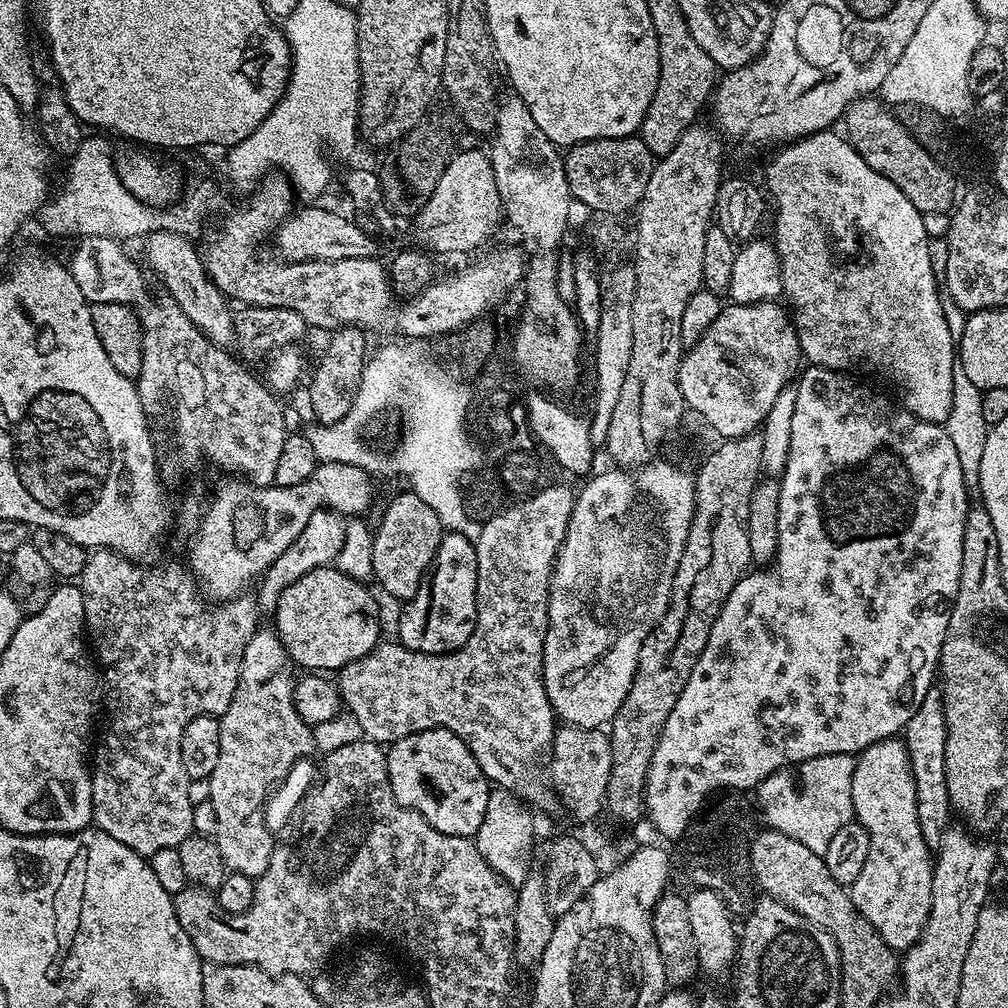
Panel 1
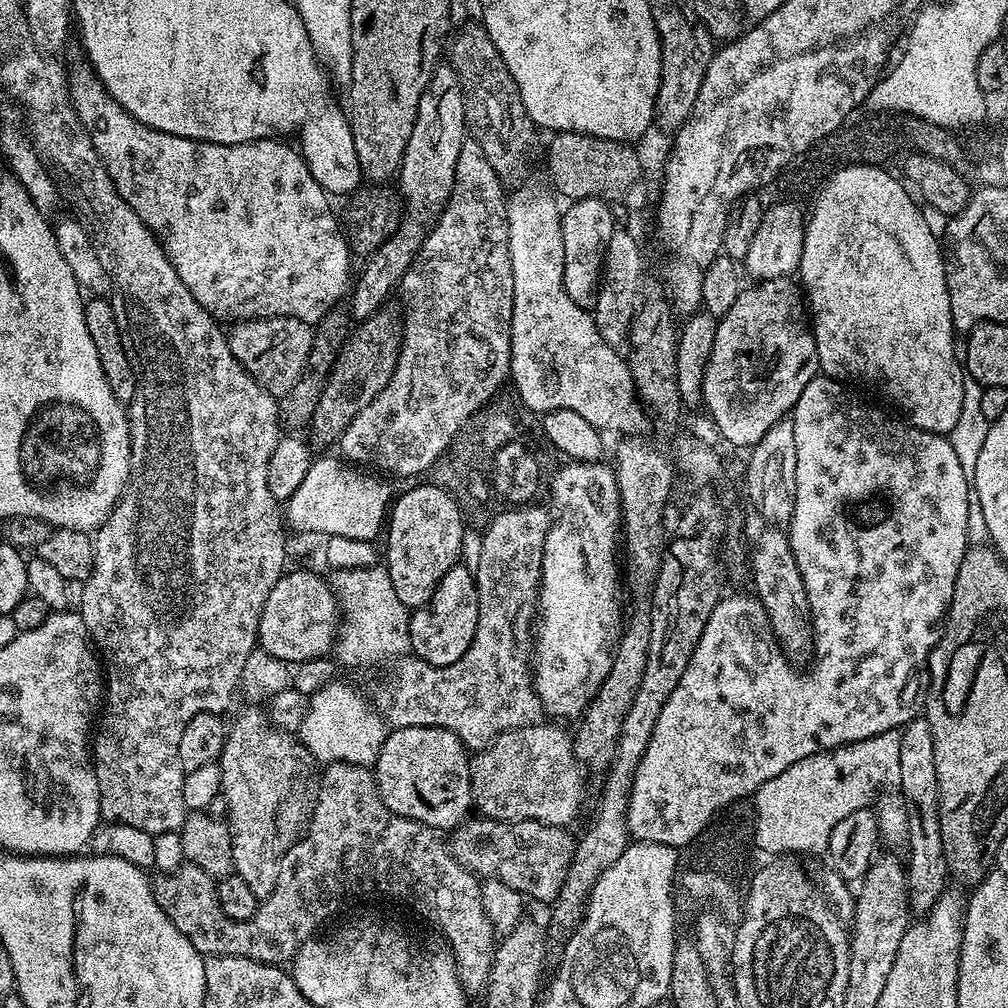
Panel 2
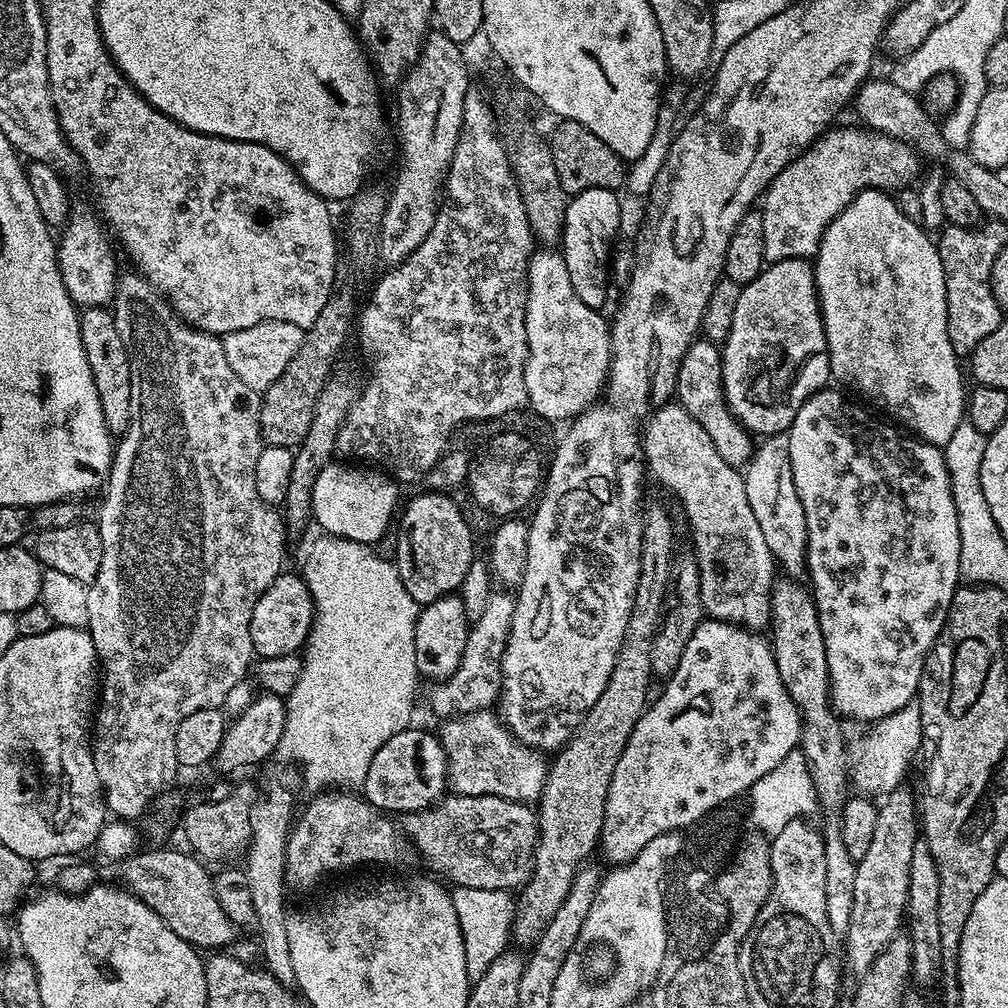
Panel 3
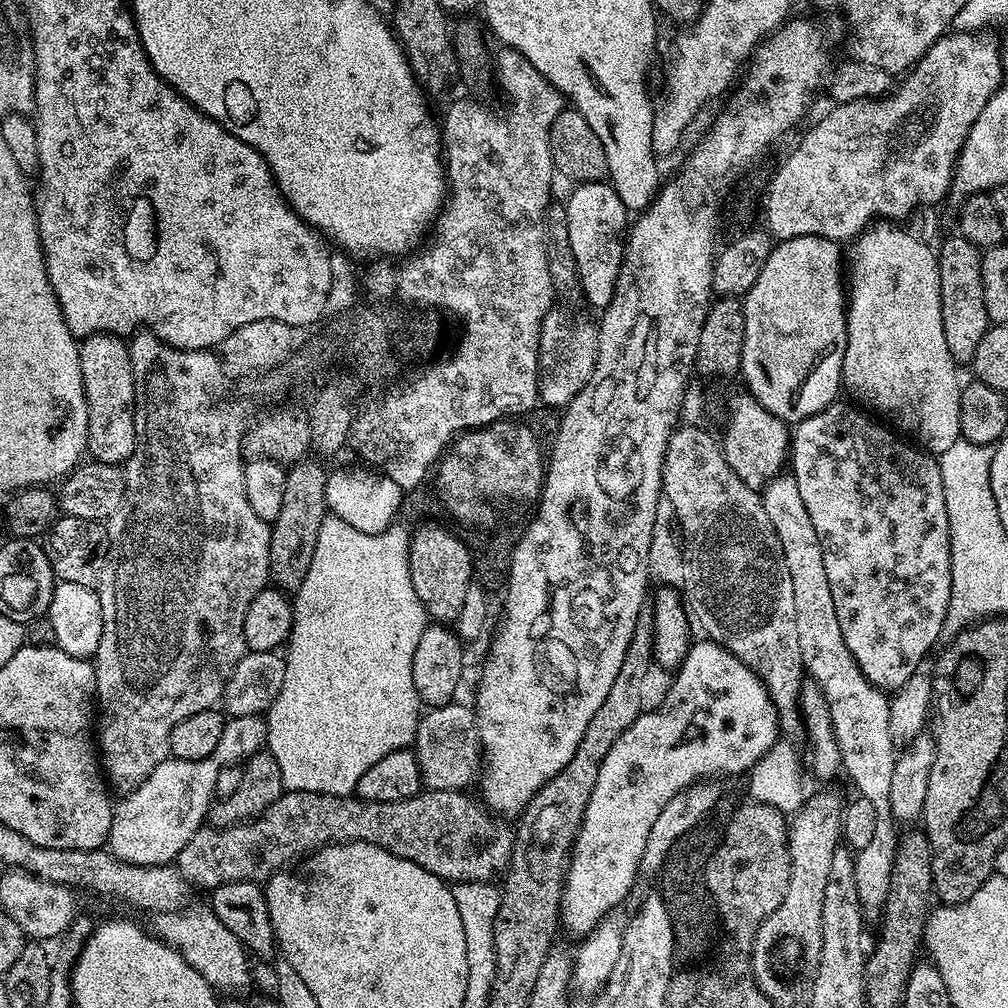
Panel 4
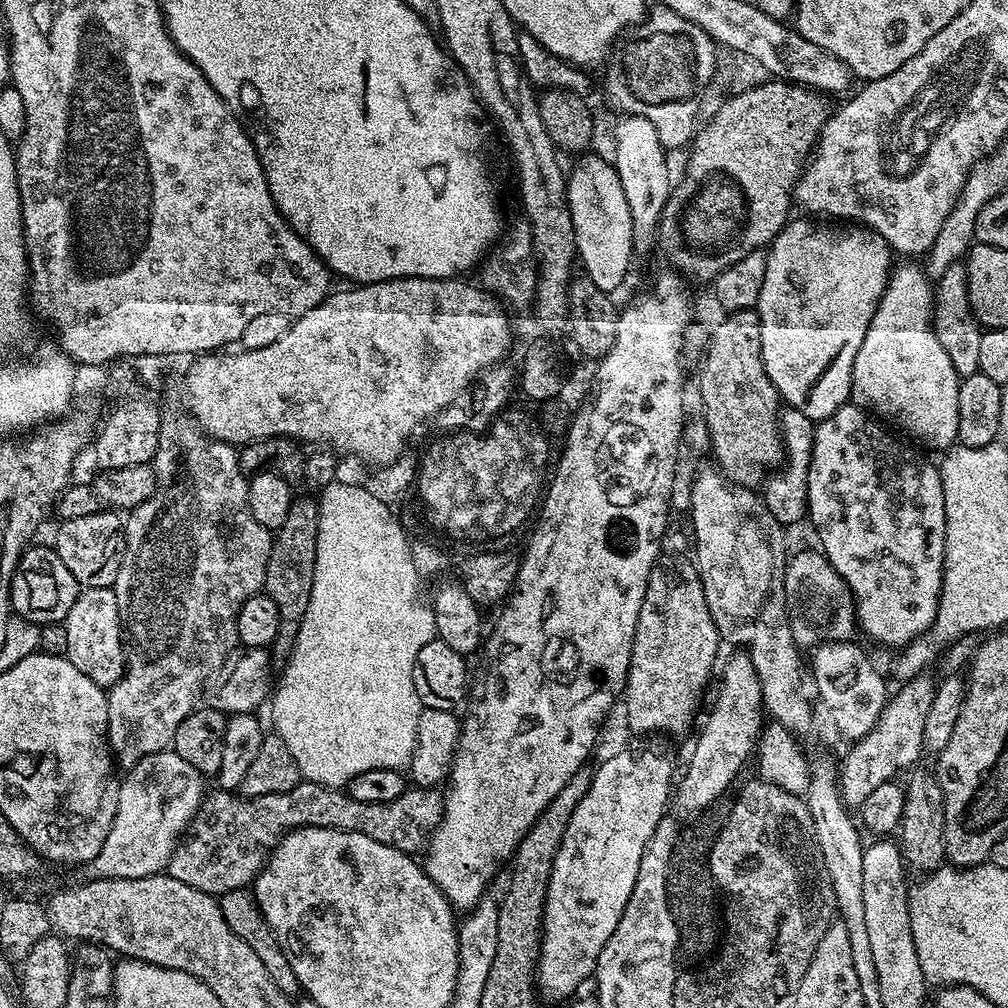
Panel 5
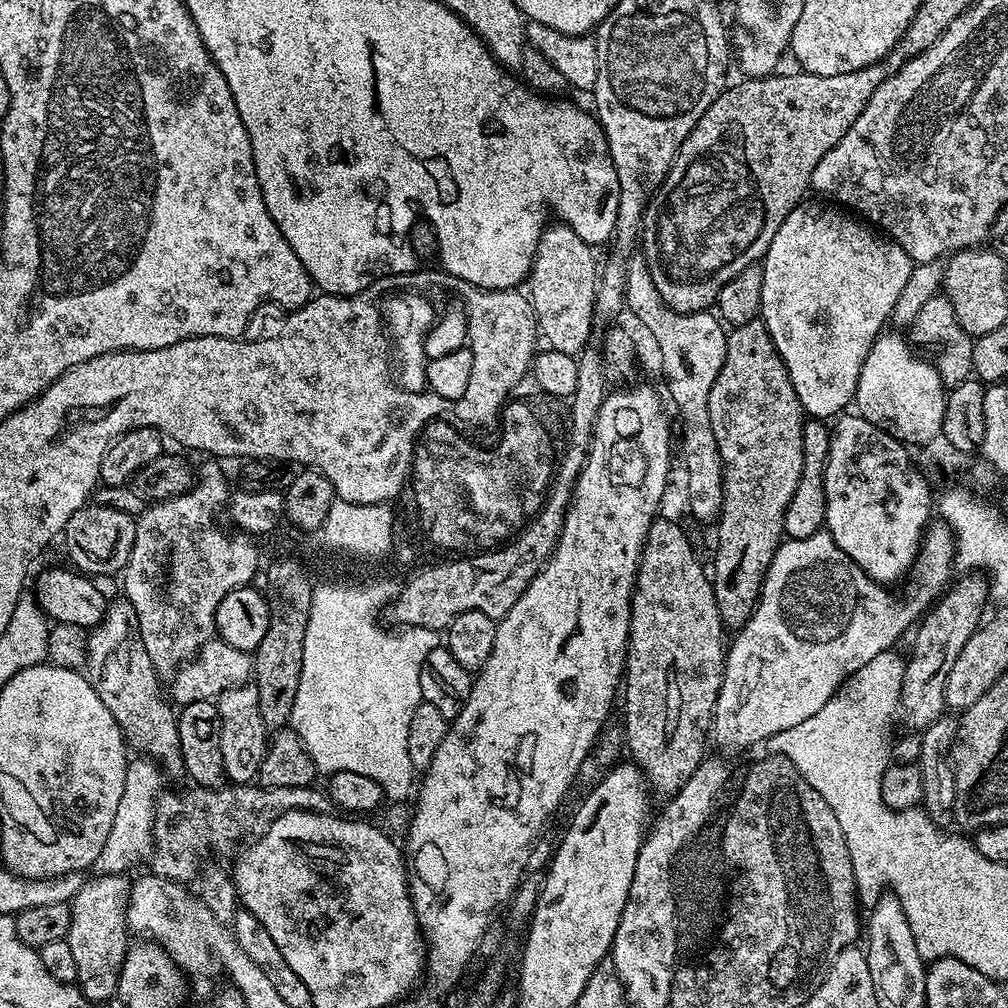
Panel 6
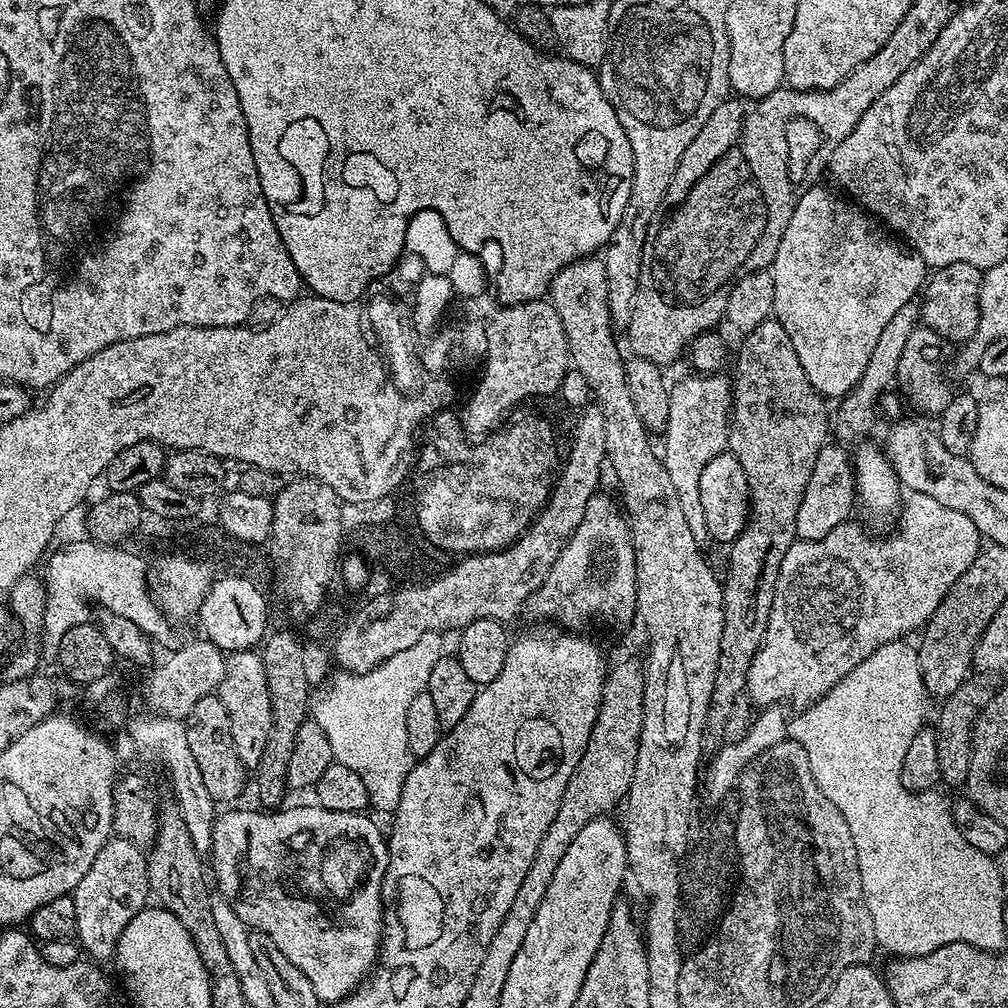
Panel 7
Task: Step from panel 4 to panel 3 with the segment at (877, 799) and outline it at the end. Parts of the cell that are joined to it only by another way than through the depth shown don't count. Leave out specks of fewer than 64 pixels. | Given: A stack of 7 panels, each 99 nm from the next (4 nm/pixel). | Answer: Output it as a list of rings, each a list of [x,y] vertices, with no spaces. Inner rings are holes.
[[[787,433],[773,434],[761,442],[753,449],[753,455],[744,470],[746,498],[765,535],[766,546],[770,547],[772,557],[781,571],[791,579],[801,579],[807,571],[808,531],[801,498],[794,486],[789,438]]]

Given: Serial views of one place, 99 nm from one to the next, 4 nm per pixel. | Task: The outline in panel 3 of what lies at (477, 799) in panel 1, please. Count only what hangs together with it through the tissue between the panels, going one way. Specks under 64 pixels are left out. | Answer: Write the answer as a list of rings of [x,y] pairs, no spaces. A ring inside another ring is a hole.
[[[417,726],[396,732],[374,754],[370,770],[362,785],[362,795],[385,814],[403,814],[428,808],[445,795],[448,783],[448,763],[440,745],[439,735],[423,732]]]

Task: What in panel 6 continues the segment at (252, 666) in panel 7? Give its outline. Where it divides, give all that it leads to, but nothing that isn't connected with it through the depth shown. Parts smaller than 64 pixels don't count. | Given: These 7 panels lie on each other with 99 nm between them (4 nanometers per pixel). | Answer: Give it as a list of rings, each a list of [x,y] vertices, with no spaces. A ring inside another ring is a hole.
[[[255,683],[228,688],[216,697],[214,703],[220,715],[224,775],[231,783],[251,784],[259,777],[262,758],[270,743],[270,729],[264,724],[262,710],[258,710],[258,690]]]

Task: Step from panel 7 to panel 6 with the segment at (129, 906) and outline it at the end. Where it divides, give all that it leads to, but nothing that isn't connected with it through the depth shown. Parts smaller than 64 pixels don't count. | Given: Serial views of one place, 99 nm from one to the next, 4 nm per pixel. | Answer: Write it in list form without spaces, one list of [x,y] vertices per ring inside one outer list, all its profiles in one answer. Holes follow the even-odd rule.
[[[123,873],[93,875],[85,879],[78,894],[69,903],[71,924],[66,939],[73,952],[76,984],[88,998],[101,1004],[115,995],[130,947],[127,915],[132,884],[128,879]]]

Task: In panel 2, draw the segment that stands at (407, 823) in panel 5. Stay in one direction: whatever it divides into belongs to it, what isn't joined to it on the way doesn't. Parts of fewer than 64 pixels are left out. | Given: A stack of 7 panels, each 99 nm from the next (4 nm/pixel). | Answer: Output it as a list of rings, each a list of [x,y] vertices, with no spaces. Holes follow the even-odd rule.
[[[469,818],[451,829],[450,847],[453,856],[462,862],[477,878],[500,880],[511,890],[523,893],[529,901],[541,900],[545,906],[551,905],[558,898],[562,884],[570,870],[572,855],[576,849],[574,836],[567,827],[555,828],[533,820],[490,820],[487,818]]]

